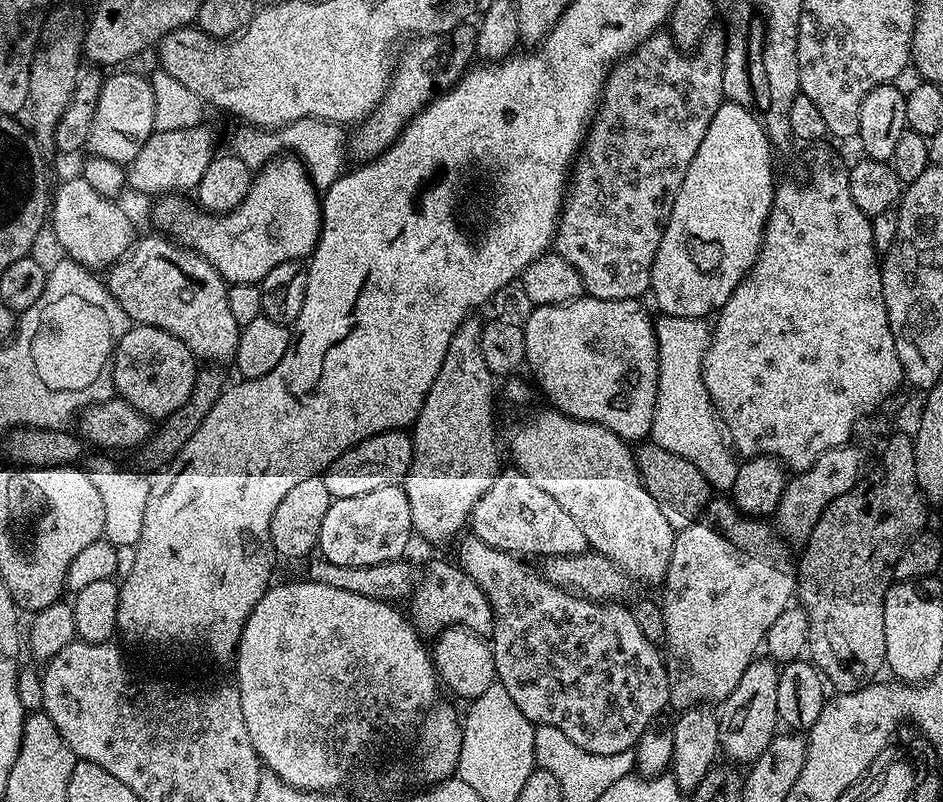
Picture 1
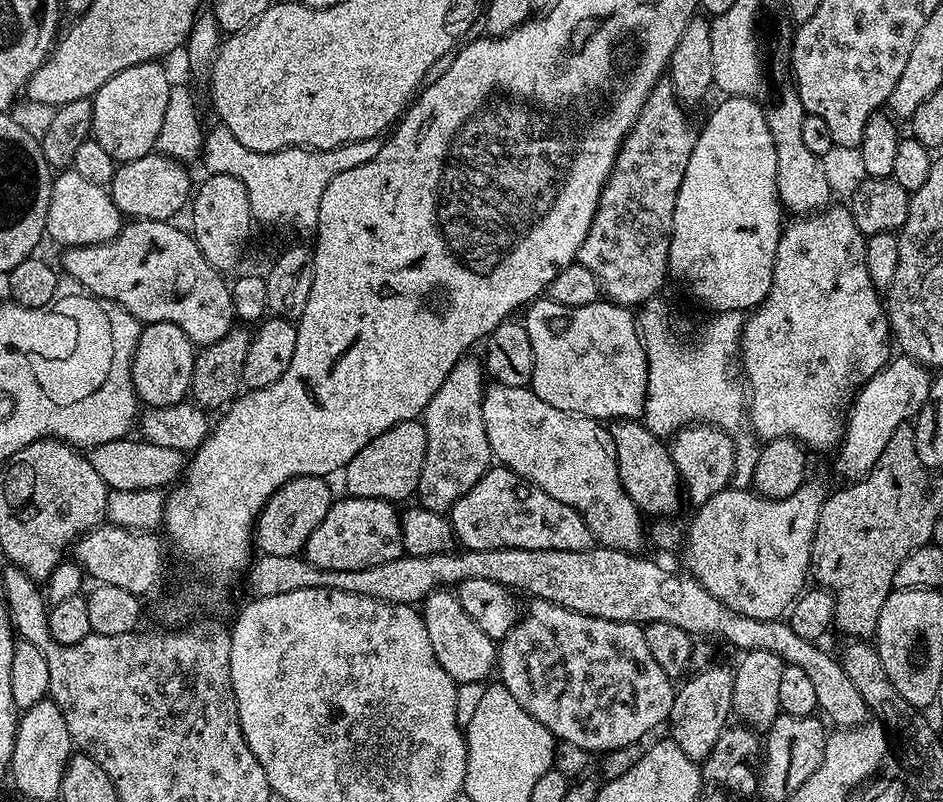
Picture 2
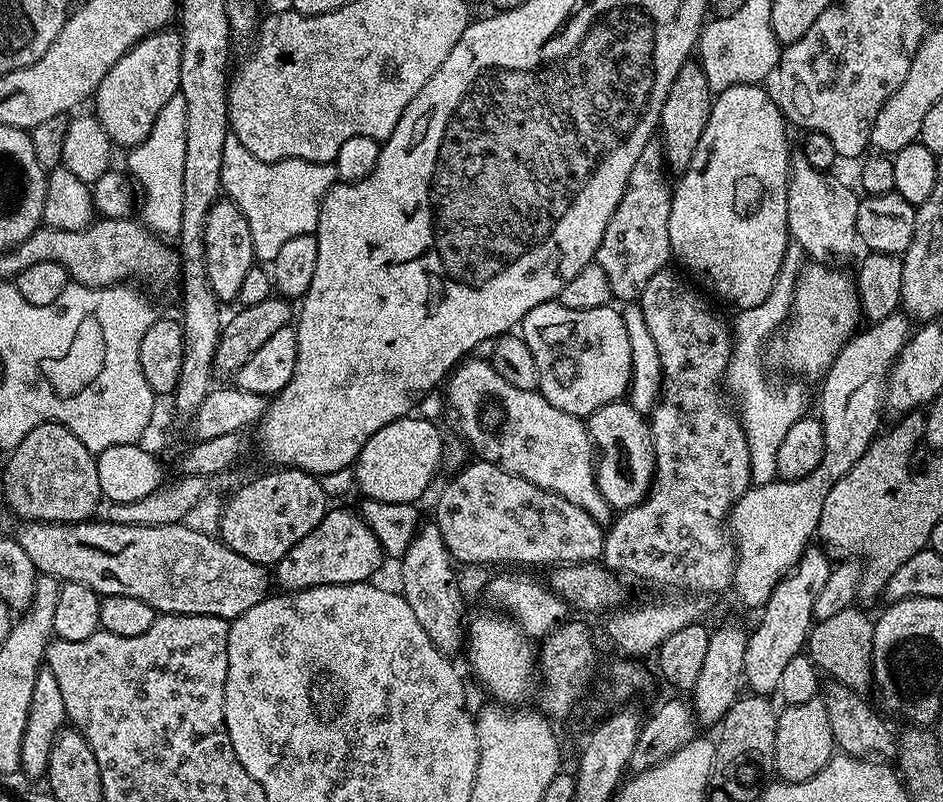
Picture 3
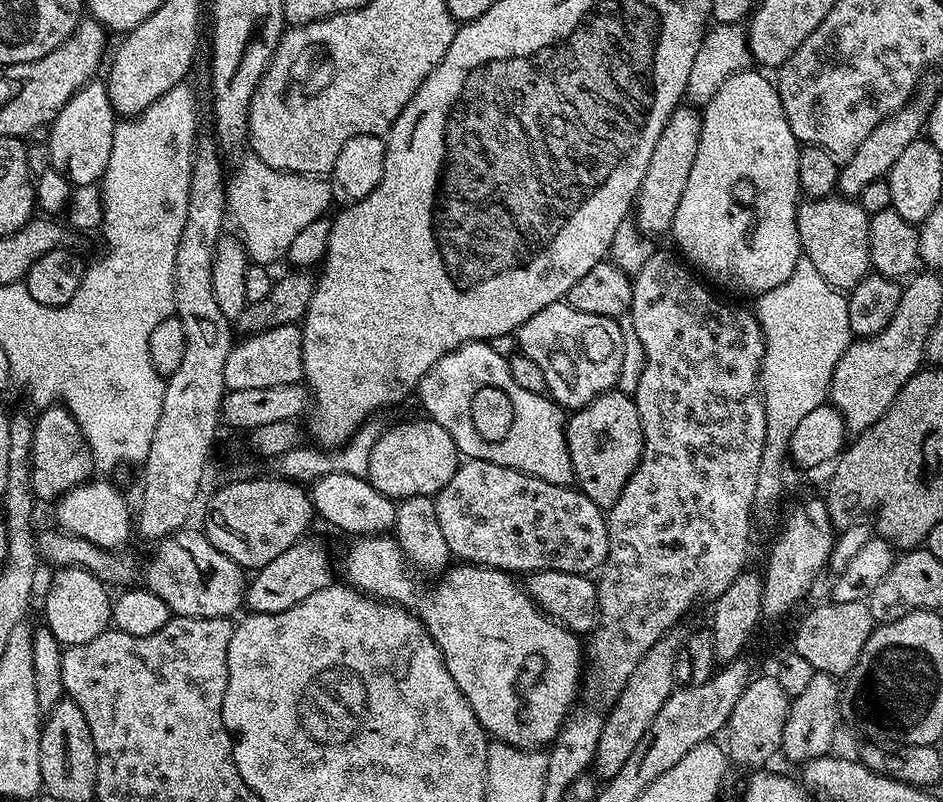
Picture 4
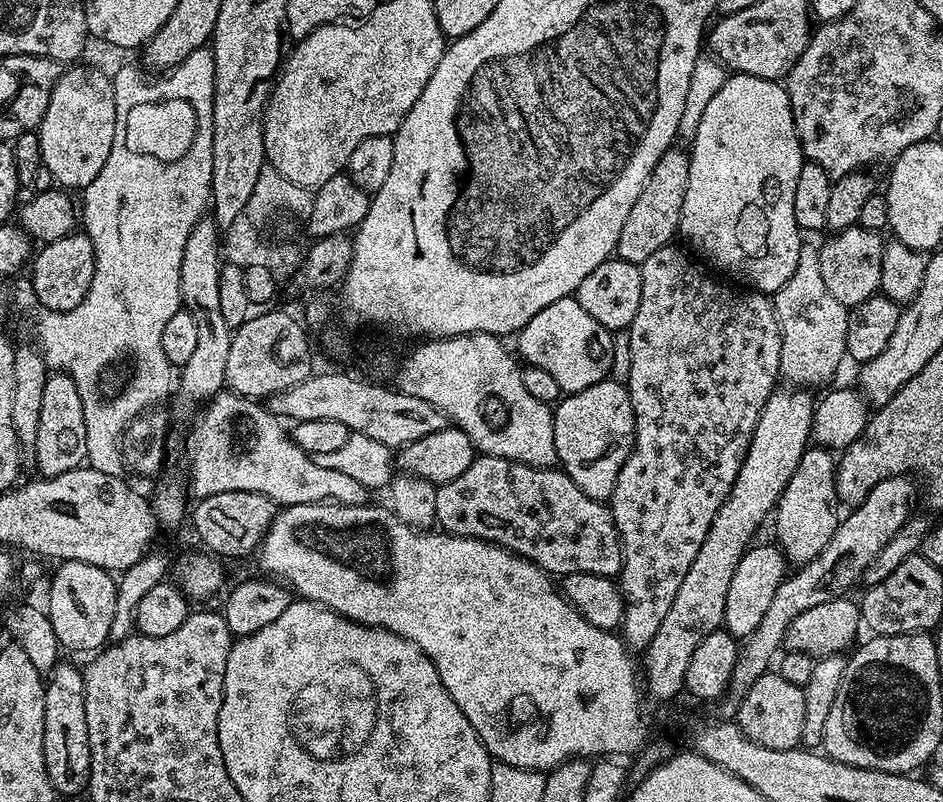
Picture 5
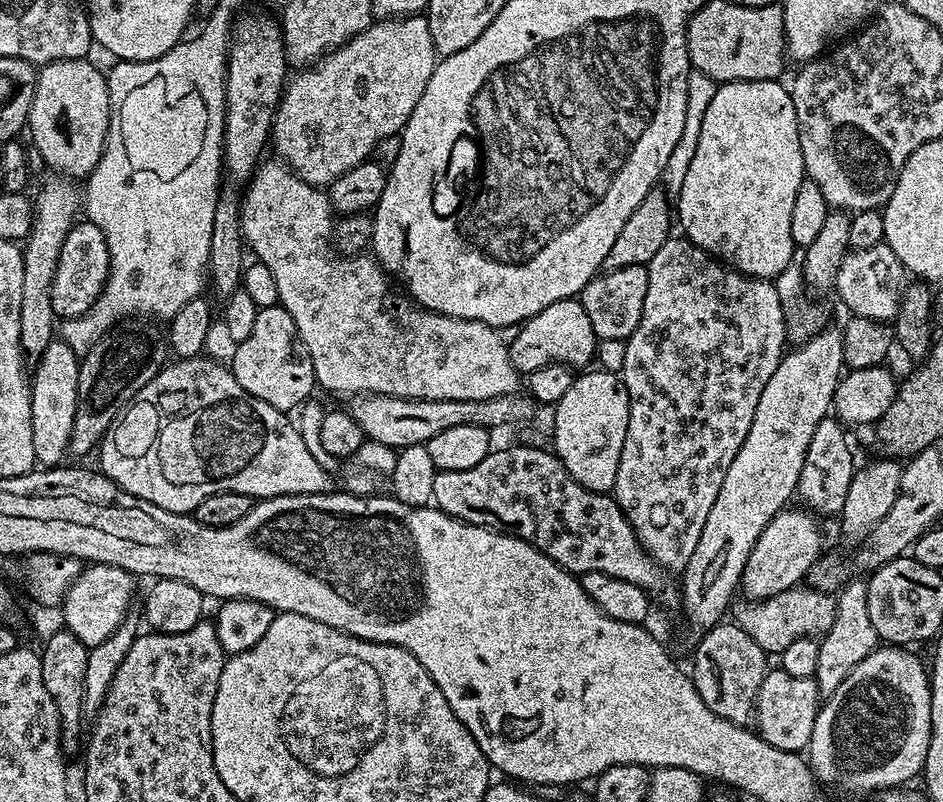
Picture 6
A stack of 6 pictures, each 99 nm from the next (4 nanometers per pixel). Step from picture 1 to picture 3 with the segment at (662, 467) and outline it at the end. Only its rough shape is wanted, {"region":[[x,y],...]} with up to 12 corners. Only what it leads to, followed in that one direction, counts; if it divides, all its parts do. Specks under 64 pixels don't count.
{"region":[[627,399],[587,417],[596,481],[613,510],[656,472],[652,429]]}

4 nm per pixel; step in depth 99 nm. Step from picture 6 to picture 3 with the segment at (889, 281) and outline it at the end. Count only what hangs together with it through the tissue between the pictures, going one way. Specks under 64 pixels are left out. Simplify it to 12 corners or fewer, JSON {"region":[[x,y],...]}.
{"region":[[791,153],[788,235],[805,257],[858,248],[861,197]]}

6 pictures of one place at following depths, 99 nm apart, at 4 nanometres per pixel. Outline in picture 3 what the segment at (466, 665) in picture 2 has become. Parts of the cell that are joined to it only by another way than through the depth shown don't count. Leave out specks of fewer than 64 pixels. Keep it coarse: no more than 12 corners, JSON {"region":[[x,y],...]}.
{"region":[[434,522],[421,523],[399,587],[430,642],[466,644],[457,565]]}

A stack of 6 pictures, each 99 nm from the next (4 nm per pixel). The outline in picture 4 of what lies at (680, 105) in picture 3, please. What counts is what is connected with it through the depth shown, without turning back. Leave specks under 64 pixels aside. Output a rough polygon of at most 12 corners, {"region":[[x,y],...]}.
{"region":[[675,108],[634,201],[635,223],[665,235],[698,158],[701,113]]}

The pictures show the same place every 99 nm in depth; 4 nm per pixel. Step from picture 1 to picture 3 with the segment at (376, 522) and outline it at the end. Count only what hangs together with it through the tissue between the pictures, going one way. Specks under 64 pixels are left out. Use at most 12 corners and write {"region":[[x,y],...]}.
{"region":[[333,507],[275,564],[285,593],[363,584],[385,563],[363,515]]}

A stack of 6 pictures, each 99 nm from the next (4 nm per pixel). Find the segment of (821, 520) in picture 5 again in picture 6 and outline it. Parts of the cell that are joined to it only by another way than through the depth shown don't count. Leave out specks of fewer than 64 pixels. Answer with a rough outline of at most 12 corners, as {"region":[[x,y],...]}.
{"region":[[818,422],[796,496],[813,513],[839,513],[857,461],[845,425]]}

